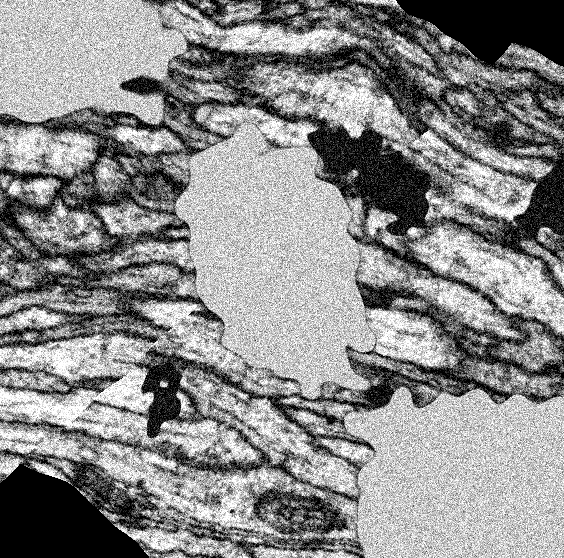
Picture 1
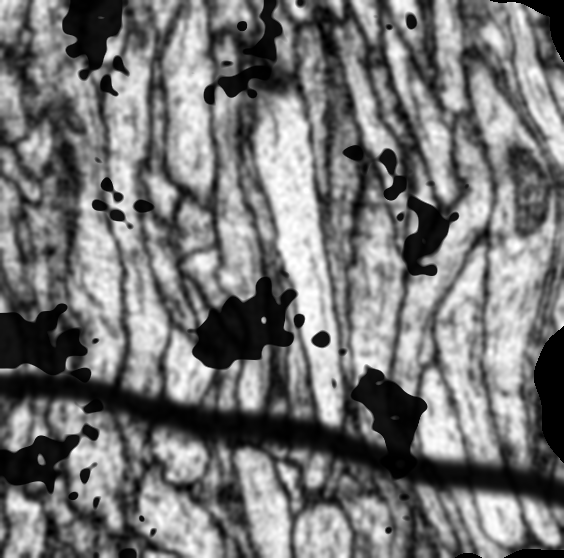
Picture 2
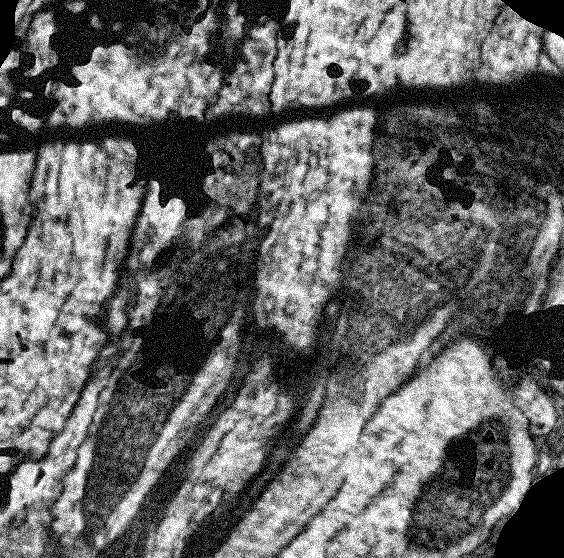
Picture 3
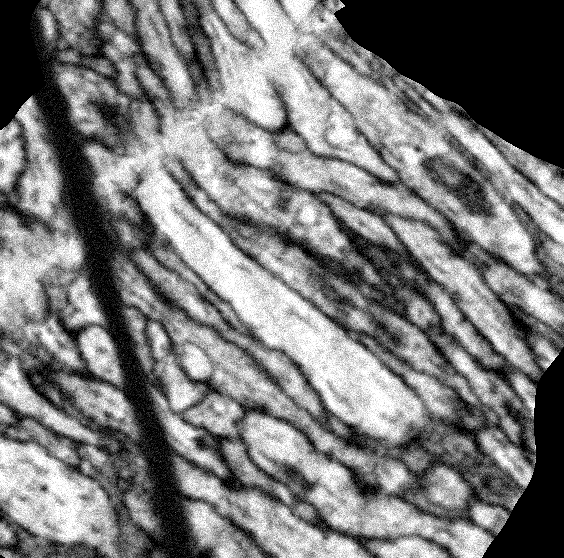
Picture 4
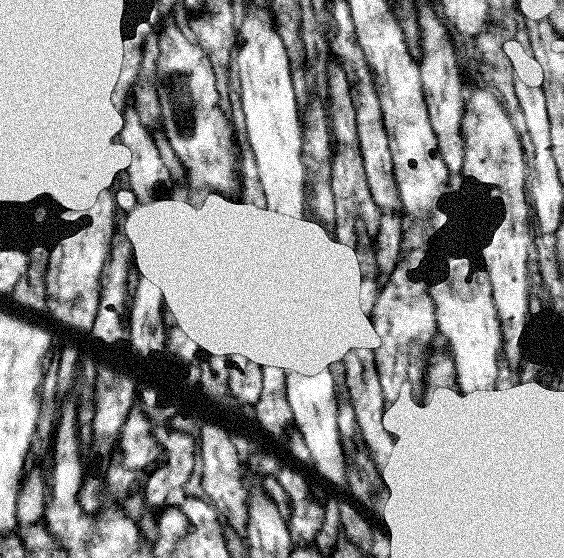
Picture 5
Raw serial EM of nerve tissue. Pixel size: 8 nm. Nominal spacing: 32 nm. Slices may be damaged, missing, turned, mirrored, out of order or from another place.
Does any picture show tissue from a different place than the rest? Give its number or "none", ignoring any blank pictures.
3

